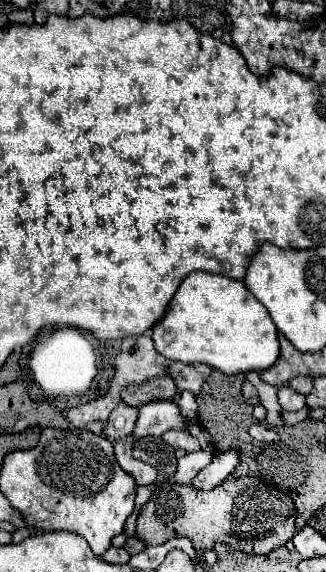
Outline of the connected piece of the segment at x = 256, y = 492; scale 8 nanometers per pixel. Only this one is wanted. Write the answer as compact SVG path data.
M233 474L209 492L177 482L159 484L139 512L137 536L145 540L147 546L185 536L193 542L197 552L213 548L215 542L225 542L247 554L269 554L291 540L295 534L295 518L295 500L283 490L283 486L263 482L263 478L235 478Z

